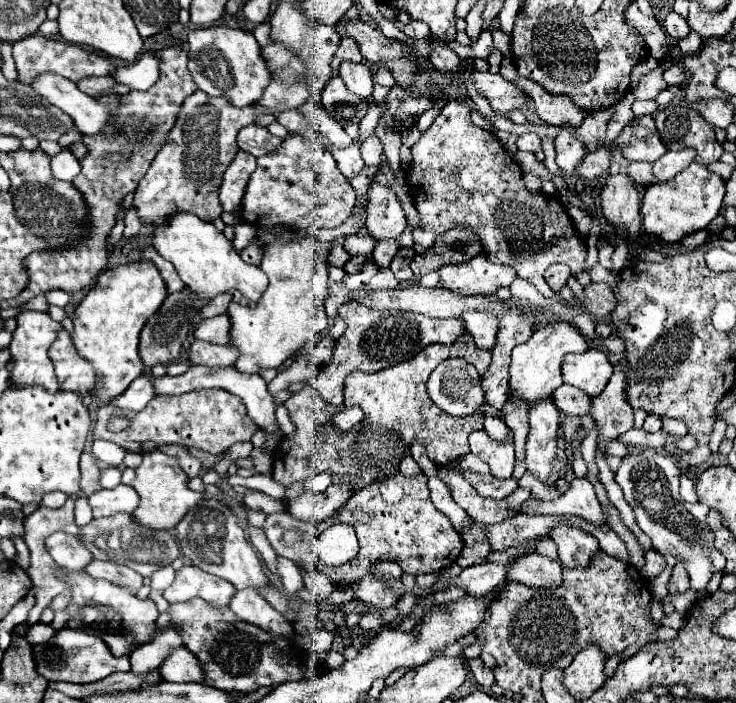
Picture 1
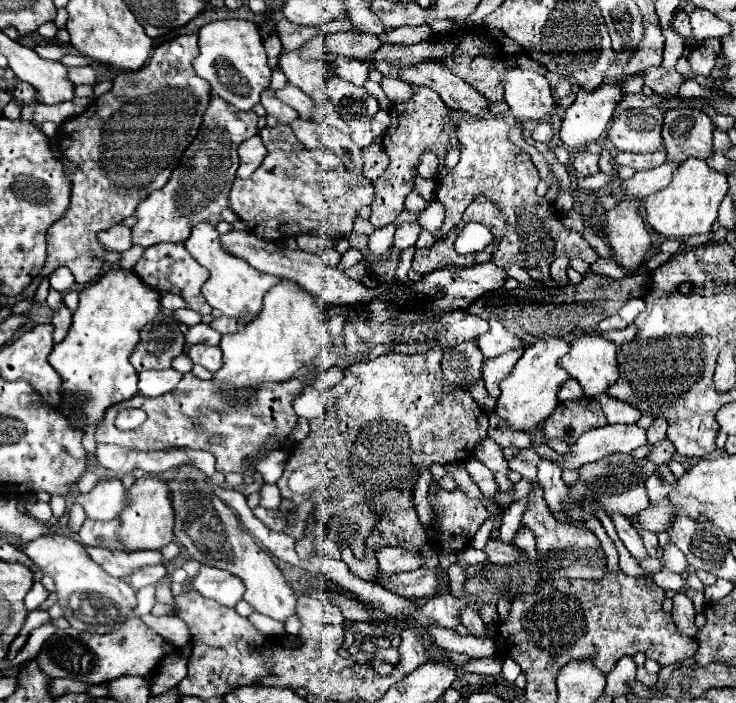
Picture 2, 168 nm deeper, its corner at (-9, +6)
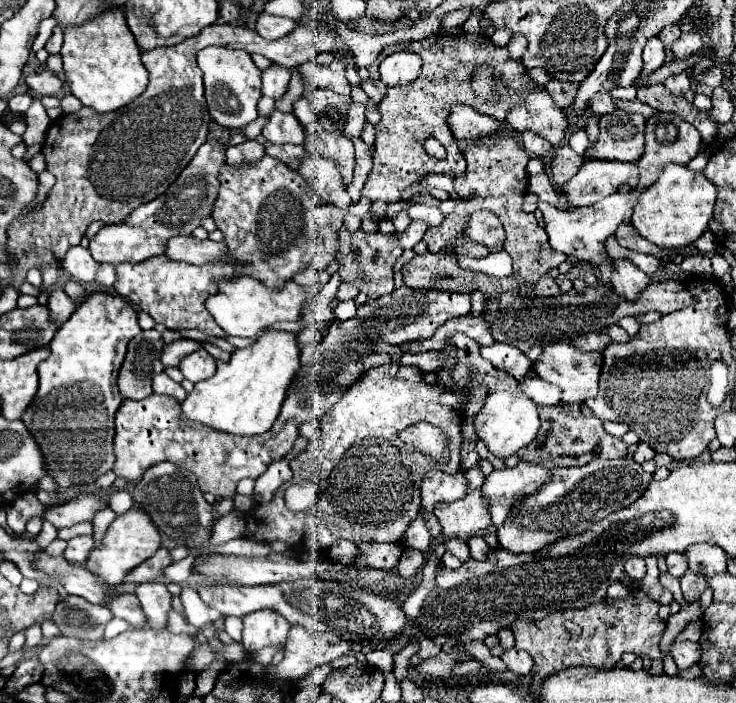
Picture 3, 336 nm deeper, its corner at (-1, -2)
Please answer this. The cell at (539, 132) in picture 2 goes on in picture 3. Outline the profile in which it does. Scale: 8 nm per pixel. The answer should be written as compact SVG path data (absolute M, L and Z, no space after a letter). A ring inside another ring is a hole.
M526 131L522 135L522 145L524 149L532 155L532 157L544 157L550 149L552 149L552 143L548 143L544 137L532 133L532 131Z

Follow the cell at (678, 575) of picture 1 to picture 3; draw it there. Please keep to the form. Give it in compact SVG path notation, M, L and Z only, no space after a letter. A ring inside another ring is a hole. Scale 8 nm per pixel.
M674 639L670 647L670 655L674 657L678 669L688 669L700 661L700 645L690 643L686 639Z

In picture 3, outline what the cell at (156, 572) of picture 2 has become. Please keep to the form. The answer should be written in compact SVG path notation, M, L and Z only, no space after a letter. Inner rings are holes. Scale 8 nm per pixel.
M142 583L136 587L136 597L144 609L148 625L154 629L164 629L166 613L170 609L170 593L164 583Z

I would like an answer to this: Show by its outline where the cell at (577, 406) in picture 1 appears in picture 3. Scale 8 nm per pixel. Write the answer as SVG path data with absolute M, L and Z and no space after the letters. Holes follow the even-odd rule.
M540 377L526 381L524 393L528 397L532 397L532 401L536 401L538 405L558 405L562 399L562 389L554 383L540 379Z

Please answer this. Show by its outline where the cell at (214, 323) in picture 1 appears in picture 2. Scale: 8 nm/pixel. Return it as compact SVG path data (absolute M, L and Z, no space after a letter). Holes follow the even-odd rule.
M198 323L198 325L192 325L188 329L188 333L184 335L186 339L186 347L190 345L196 345L196 343L206 343L206 345L218 345L220 343L220 335L206 323Z

